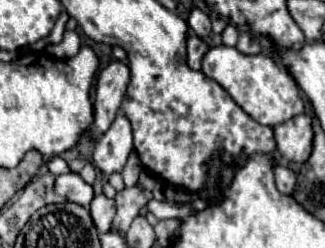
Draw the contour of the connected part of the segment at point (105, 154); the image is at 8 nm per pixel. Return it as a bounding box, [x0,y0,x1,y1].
[92,115,134,175]

